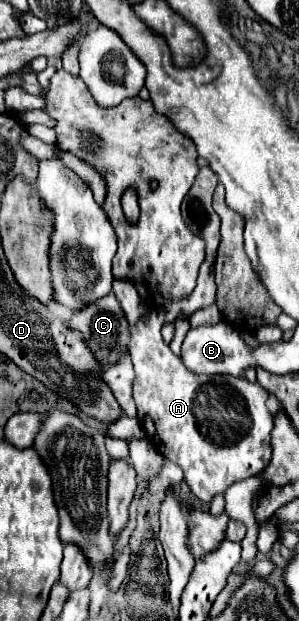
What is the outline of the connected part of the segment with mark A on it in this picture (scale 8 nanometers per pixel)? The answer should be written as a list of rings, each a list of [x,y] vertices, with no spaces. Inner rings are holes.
[[[201,265],[199,279],[195,291],[185,301],[171,301],[163,309],[153,309],[147,321],[137,321],[131,327],[131,341],[129,353],[135,365],[135,379],[133,379],[133,399],[137,405],[137,417],[145,427],[149,439],[153,439],[155,447],[165,453],[165,457],[173,463],[179,463],[185,473],[185,483],[189,489],[203,501],[211,501],[215,493],[225,493],[235,481],[247,479],[263,471],[271,459],[271,429],[273,429],[273,415],[267,409],[269,393],[259,385],[251,383],[245,377],[233,379],[233,375],[195,375],[181,365],[181,359],[167,347],[161,337],[163,323],[173,323],[179,311],[195,313],[201,307],[215,303],[215,281],[213,281],[213,265]]]

